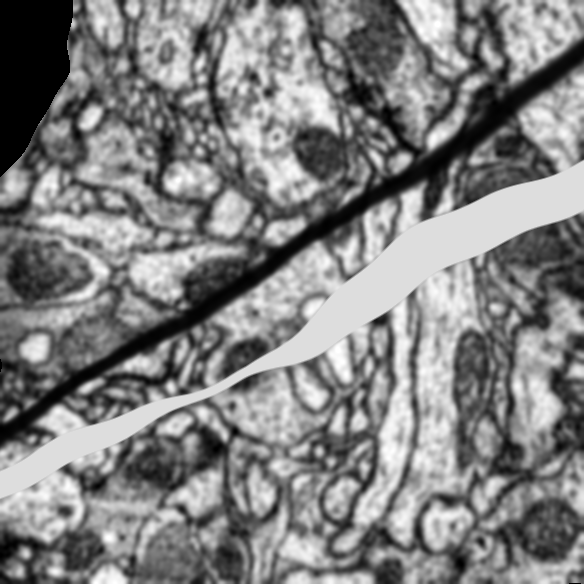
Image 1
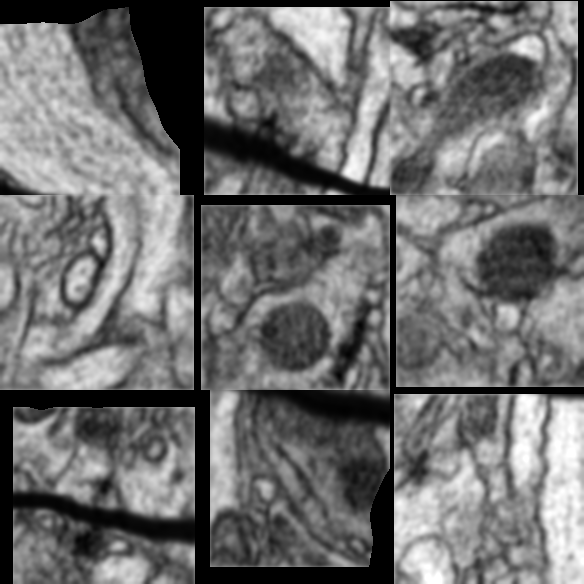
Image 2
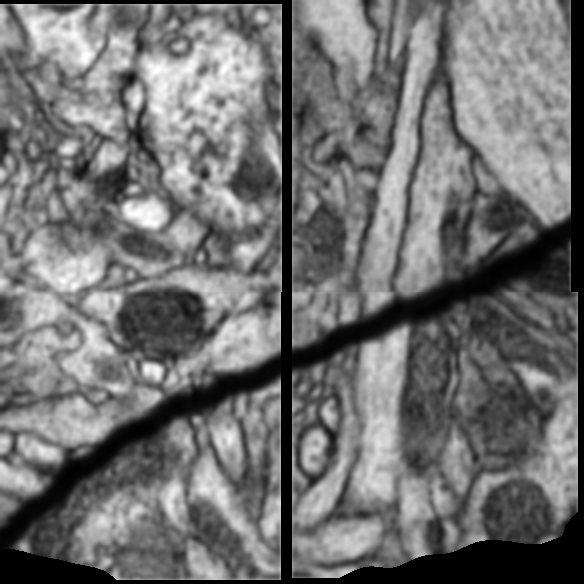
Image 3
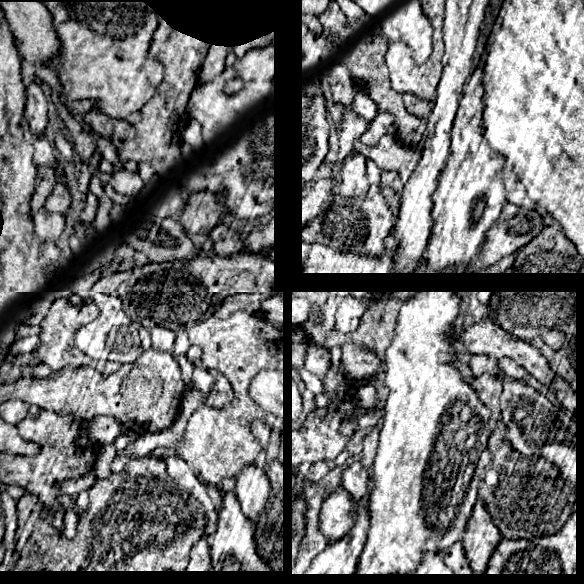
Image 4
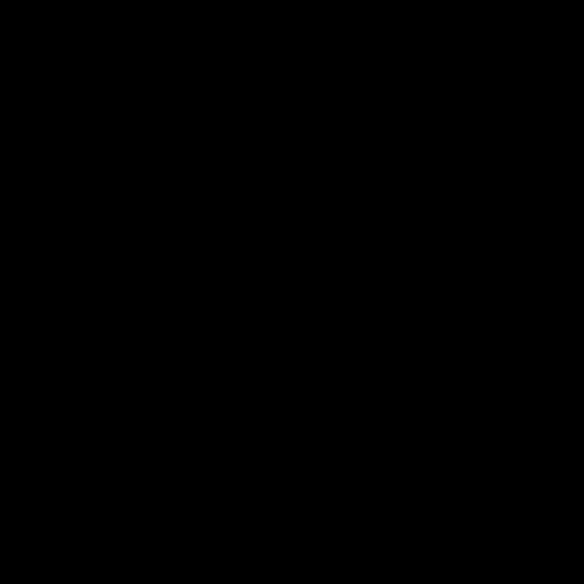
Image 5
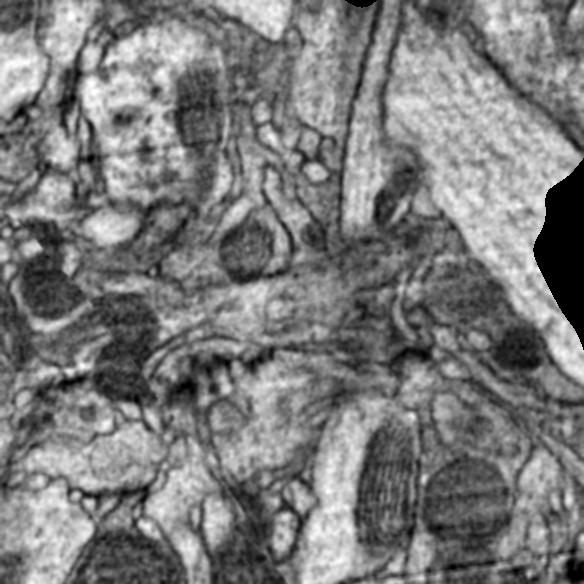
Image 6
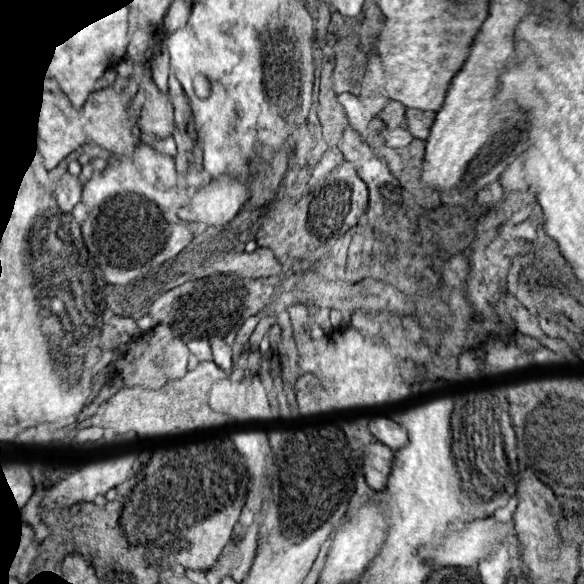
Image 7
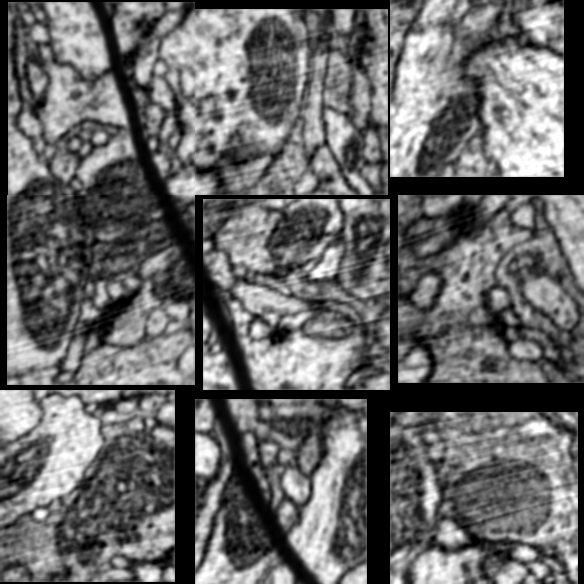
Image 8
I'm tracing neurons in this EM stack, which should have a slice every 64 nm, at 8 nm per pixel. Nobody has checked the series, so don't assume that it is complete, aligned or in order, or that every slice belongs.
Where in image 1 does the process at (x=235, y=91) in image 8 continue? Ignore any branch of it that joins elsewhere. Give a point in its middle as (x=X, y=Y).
(x=286, y=125)

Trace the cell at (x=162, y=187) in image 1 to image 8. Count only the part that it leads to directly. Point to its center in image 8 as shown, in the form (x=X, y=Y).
(x=192, y=188)

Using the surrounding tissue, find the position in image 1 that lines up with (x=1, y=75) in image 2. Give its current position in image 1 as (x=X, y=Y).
(x=557, y=41)

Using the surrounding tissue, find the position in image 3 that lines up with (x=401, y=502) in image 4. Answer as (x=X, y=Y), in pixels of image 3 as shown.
(x=379, y=437)

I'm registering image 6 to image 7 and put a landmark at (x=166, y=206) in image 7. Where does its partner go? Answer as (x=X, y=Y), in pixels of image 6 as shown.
(x=64, y=226)

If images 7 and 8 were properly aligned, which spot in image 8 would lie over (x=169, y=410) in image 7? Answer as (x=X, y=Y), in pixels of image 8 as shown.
(x=139, y=373)

